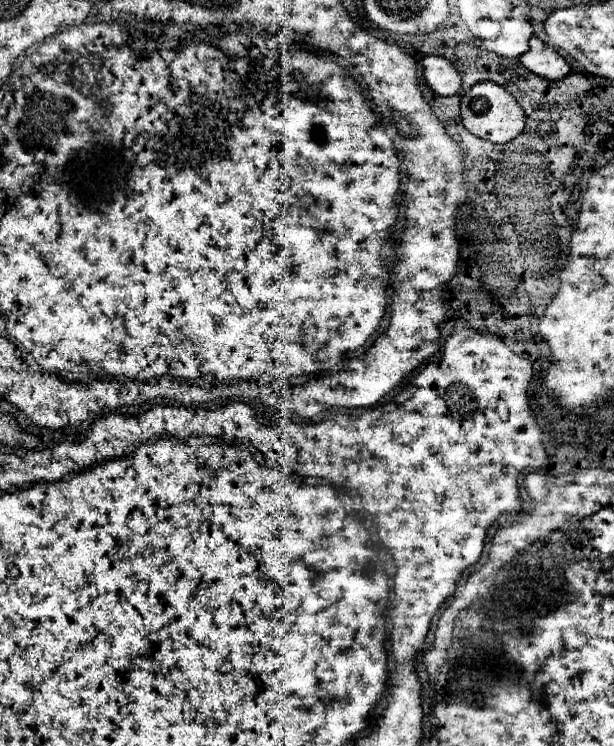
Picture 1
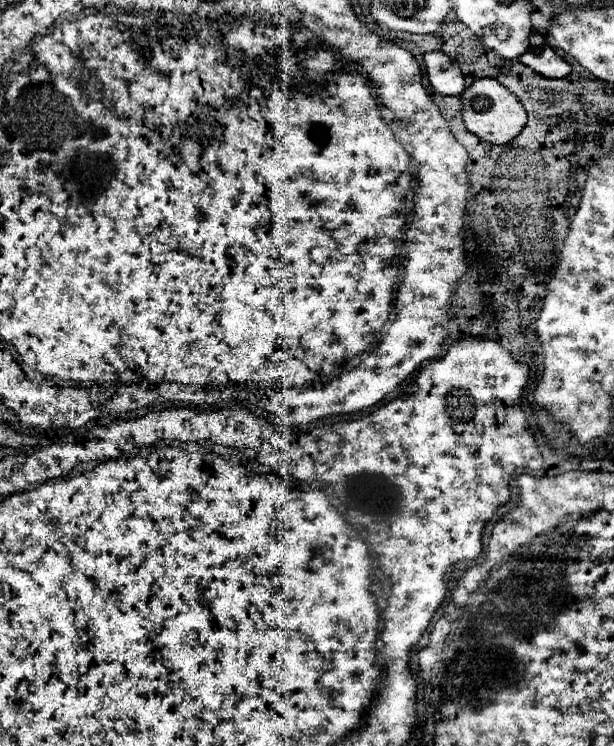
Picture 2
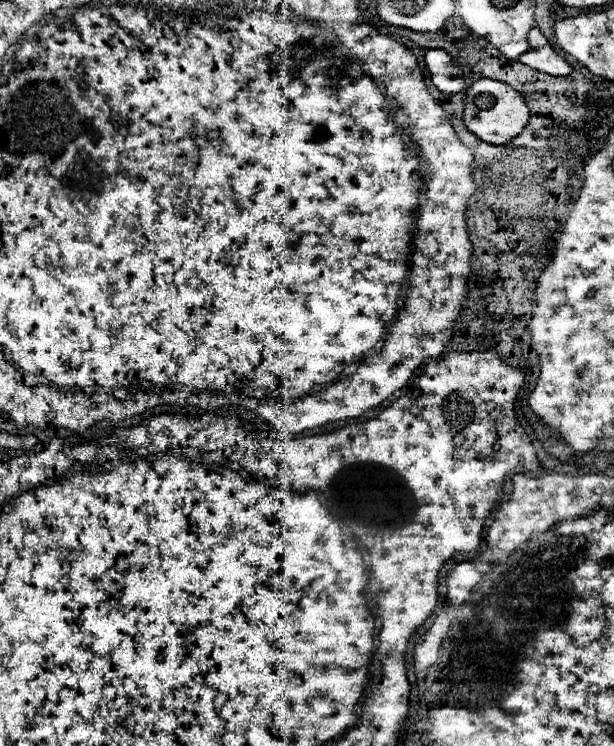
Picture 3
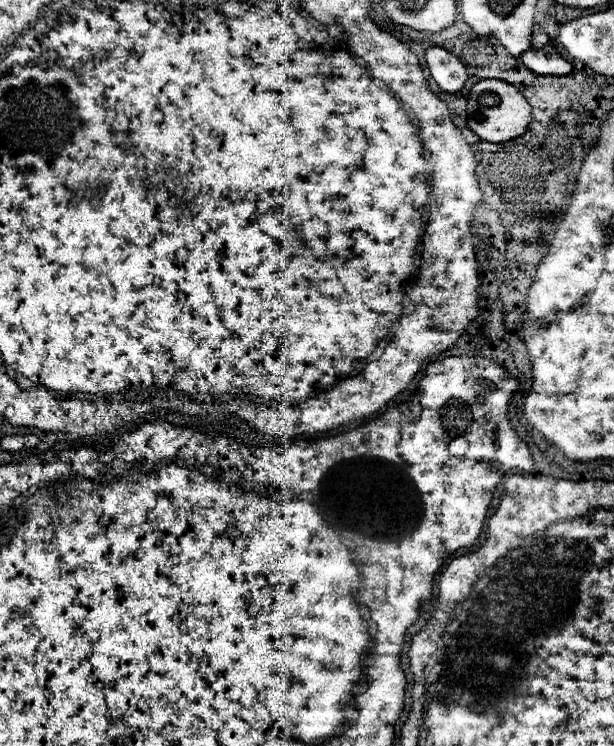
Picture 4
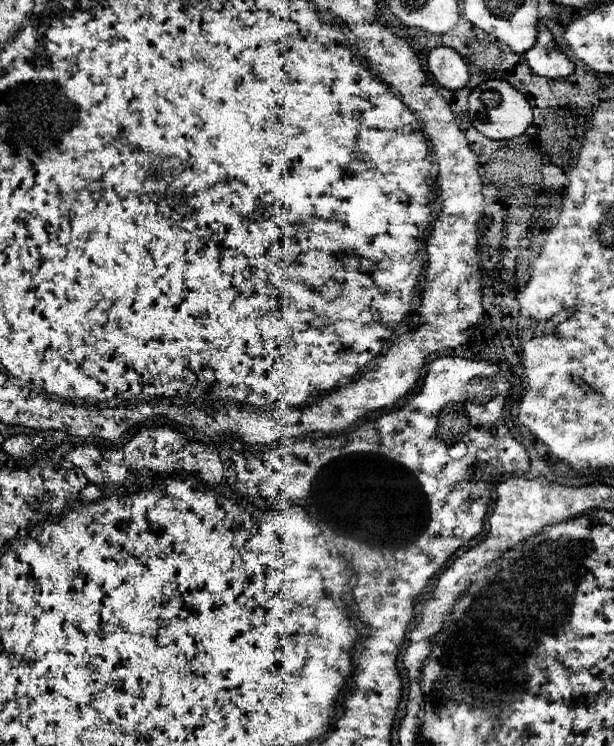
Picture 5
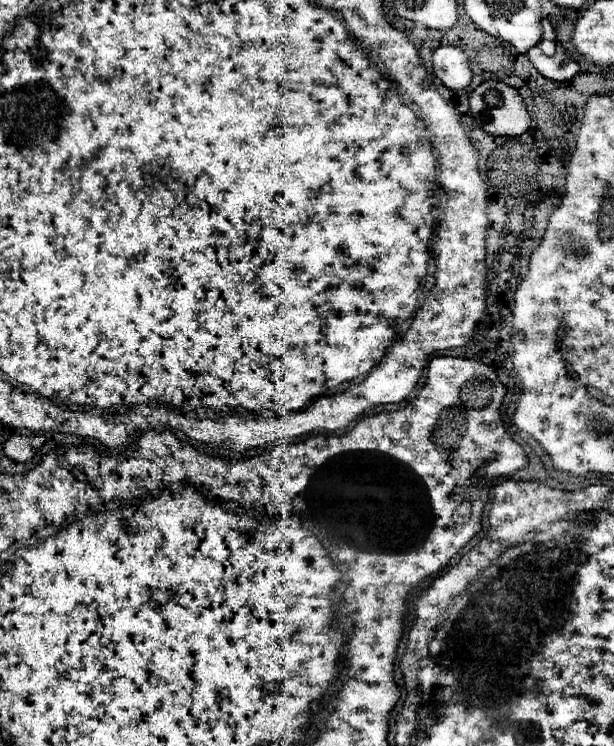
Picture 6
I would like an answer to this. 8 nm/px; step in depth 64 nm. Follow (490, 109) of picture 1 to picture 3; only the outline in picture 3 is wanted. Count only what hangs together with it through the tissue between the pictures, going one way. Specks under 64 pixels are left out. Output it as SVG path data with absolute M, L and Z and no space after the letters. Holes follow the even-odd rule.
M480 78L472 82L472 86L466 90L466 108L464 108L464 122L472 134L476 134L480 140L490 144L506 144L514 136L518 136L524 126L528 124L528 108L522 100L522 96L512 90L508 84Z

